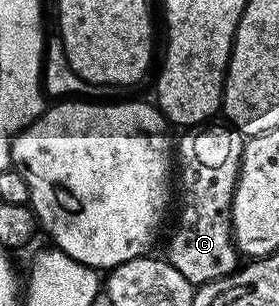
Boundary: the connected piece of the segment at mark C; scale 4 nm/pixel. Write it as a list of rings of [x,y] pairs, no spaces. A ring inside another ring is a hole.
[[[214,124],[191,128],[176,141],[176,185],[178,181],[182,194],[178,197],[178,222],[164,257],[195,287],[218,277],[227,277],[240,265],[234,230],[230,228],[230,204],[236,191],[246,141],[244,134],[229,124]]]

